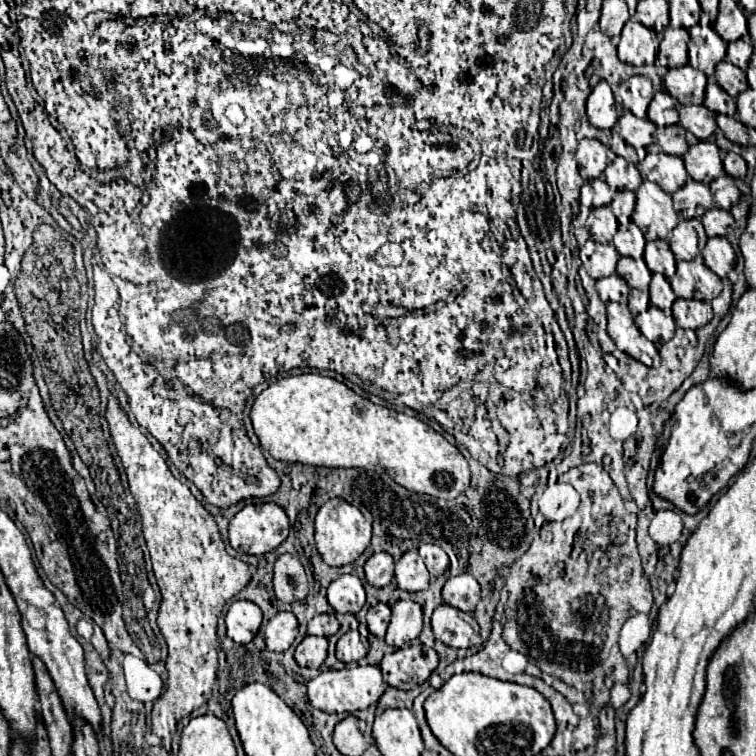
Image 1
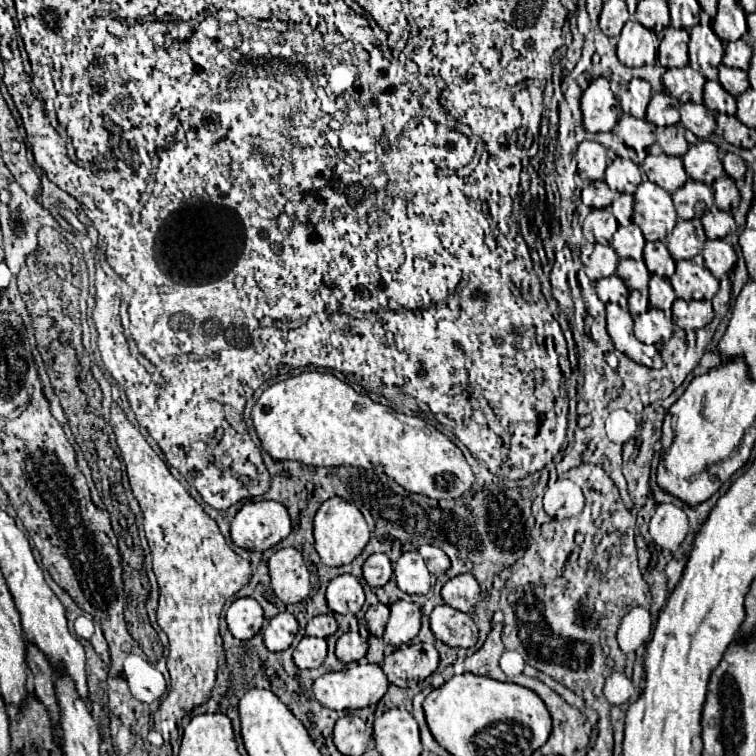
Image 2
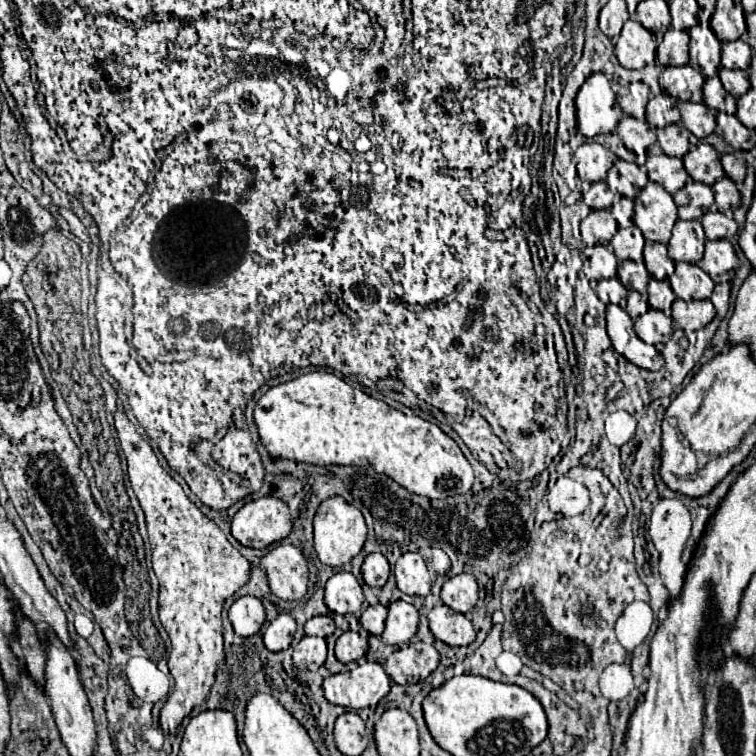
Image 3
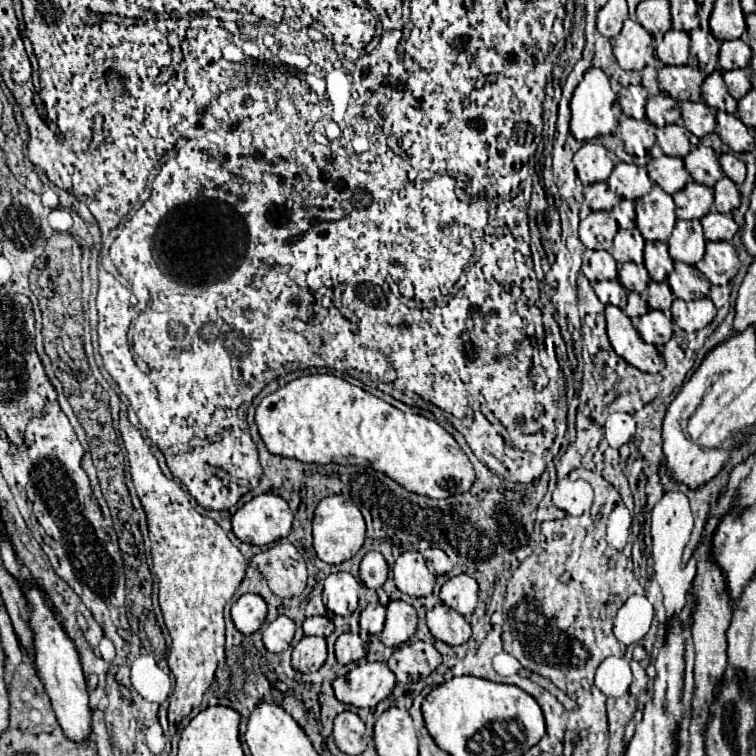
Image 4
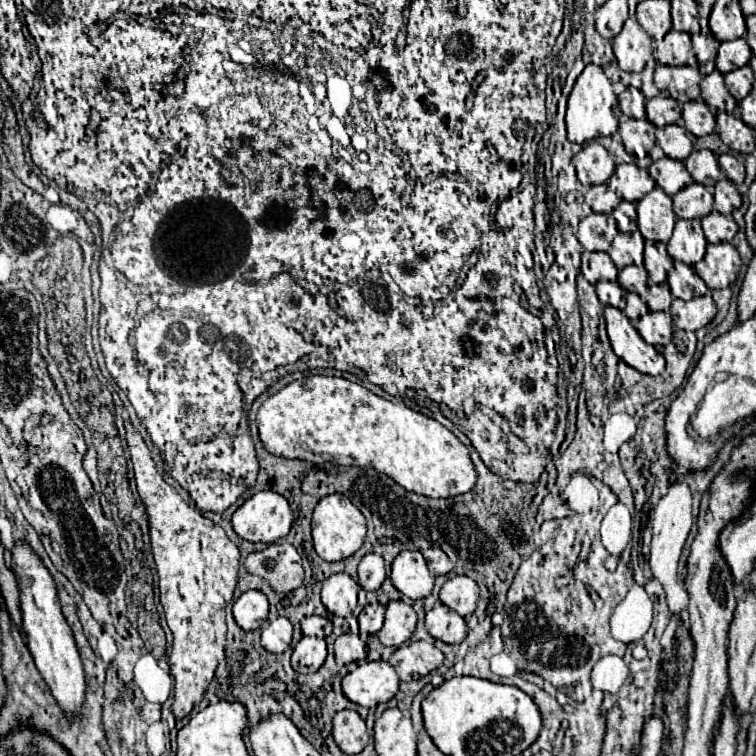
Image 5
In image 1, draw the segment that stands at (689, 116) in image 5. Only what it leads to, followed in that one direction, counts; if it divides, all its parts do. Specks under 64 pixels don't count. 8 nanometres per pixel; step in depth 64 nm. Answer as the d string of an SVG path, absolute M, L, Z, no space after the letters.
M704 104L700 106L680 106L680 126L692 132L696 138L706 140L716 132L716 112L708 110Z

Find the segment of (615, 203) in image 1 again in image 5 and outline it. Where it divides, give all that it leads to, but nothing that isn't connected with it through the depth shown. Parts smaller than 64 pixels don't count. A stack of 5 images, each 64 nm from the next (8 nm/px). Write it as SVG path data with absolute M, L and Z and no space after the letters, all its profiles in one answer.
M622 200L612 215L620 232L632 233L638 230L636 204Z

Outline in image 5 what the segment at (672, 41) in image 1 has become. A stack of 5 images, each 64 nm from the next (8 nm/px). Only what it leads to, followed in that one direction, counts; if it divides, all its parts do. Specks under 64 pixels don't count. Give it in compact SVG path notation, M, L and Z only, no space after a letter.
M670 30L656 48L656 64L688 65L698 68L697 58L693 54L690 34L680 34L676 30Z

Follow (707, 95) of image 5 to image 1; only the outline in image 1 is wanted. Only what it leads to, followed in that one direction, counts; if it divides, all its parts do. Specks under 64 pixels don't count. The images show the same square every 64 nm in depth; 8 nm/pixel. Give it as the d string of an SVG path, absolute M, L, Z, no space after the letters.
M708 82L704 106L708 106L712 112L718 112L718 114L732 114L732 116L736 114L736 100L728 96L716 82Z

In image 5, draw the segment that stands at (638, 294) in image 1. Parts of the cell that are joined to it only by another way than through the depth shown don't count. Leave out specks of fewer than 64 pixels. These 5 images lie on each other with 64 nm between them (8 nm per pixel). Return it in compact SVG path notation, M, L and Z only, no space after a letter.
M628 294L626 296L626 308L624 308L624 314L630 318L630 320L636 320L640 316L644 316L649 311L648 306L640 300L638 294Z

